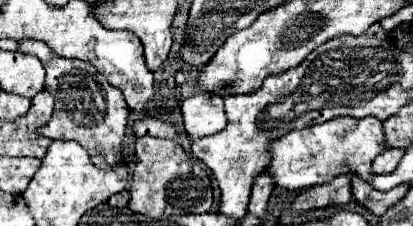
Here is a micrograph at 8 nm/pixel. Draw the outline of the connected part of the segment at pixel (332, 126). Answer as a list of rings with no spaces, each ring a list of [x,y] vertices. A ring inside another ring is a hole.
[[[336,117],[322,125],[304,127],[302,131],[290,131],[284,137],[270,141],[270,165],[266,173],[274,179],[274,183],[288,191],[308,189],[318,183],[328,183],[332,177],[340,173],[354,171],[364,181],[372,175],[372,161],[376,155],[384,153],[386,137],[382,129],[382,121],[376,117]]]

